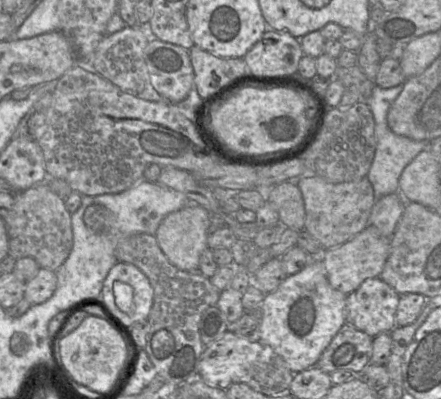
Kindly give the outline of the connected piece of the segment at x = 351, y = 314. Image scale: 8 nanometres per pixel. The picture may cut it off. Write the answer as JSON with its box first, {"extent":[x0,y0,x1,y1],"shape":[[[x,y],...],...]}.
{"extent":[346,277,400,337],"shape":[[[380,277],[366,279],[347,295],[346,323],[376,337],[396,327],[396,311],[400,295]]]}

